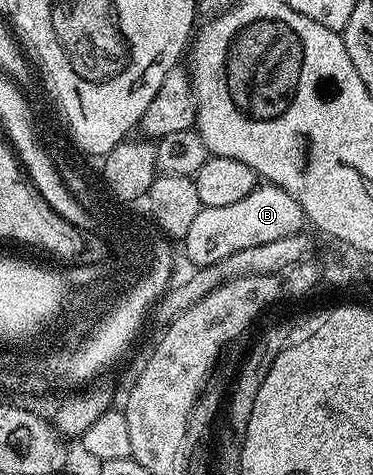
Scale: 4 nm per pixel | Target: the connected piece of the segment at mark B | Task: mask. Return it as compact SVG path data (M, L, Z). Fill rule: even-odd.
M267 182L261 185L261 188L256 188L253 192L251 189L238 202L230 202L230 206L201 207L198 218L194 218L182 241L182 247L192 266L217 264L230 258L230 254L238 254L238 250L293 236L305 227L302 206L298 206L298 202L294 202L286 190Z

